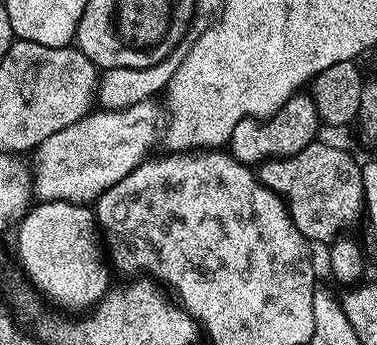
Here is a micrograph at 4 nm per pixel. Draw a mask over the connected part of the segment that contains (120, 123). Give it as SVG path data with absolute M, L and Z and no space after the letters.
M158 101L142 102L120 110L96 109L69 128L61 128L33 151L33 194L48 202L94 203L117 180L147 161L155 141L165 130L165 110Z

